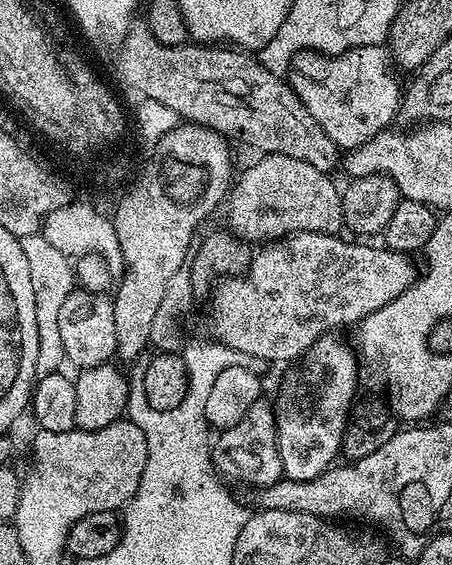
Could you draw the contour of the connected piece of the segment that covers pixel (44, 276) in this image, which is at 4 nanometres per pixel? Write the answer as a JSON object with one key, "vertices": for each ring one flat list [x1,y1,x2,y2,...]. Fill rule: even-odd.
{"vertices":[[31,233,20,238,22,253,29,264,30,283,33,285,35,318,38,326,38,356,35,363,37,378,57,372,65,362,62,335,58,332,58,314,66,296,72,292,75,284,75,272,71,260,57,251,43,237,43,234]]}

